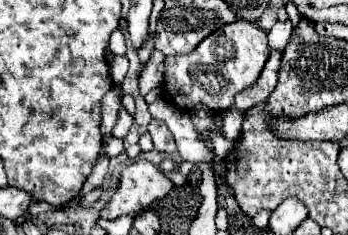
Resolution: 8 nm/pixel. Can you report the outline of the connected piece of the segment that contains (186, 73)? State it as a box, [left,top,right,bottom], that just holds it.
[163,21,269,113]

